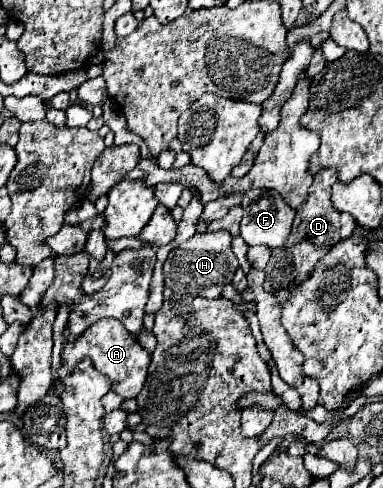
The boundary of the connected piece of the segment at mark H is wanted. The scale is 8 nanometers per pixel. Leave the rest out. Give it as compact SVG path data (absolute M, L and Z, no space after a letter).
M224 229L216 233L196 233L190 241L182 243L182 247L174 249L164 263L164 285L176 293L200 295L208 299L218 299L222 295L224 285L228 285L238 269L238 259L230 247L232 235Z

